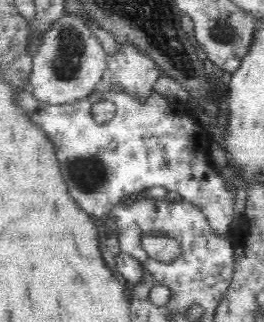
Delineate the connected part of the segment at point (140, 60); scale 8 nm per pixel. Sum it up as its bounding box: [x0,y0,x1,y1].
[103,43,160,101]

